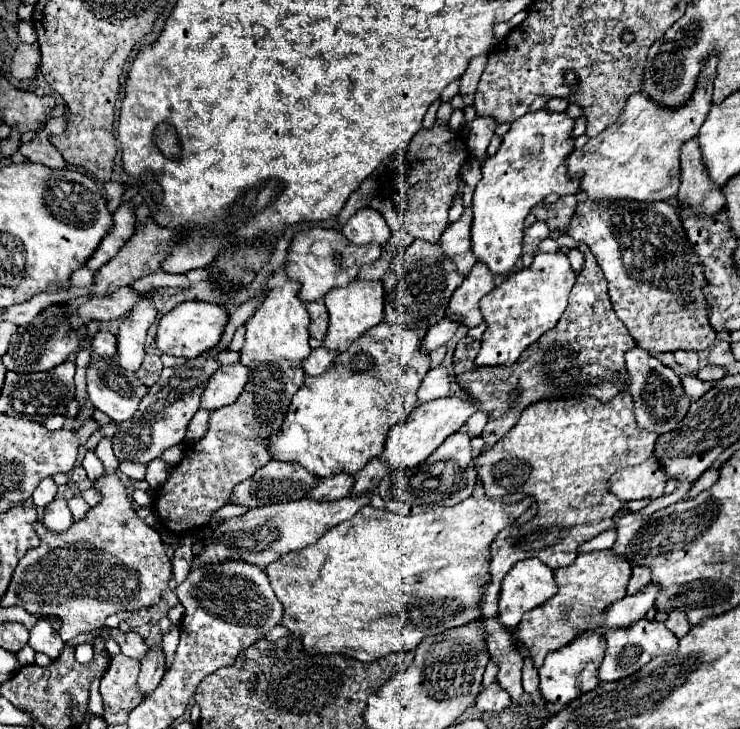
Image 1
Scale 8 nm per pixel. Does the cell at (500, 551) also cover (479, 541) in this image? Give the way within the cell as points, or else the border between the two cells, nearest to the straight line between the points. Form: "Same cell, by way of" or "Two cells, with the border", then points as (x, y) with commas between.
Two cells, with the border (470, 623), (482, 617), (480, 604), (484, 593), (484, 584), (489, 580), (490, 546), (501, 532)

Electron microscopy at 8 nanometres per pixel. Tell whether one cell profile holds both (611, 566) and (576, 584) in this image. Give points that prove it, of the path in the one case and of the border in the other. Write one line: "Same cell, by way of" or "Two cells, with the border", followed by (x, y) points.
Same cell, by way of (592, 574)

